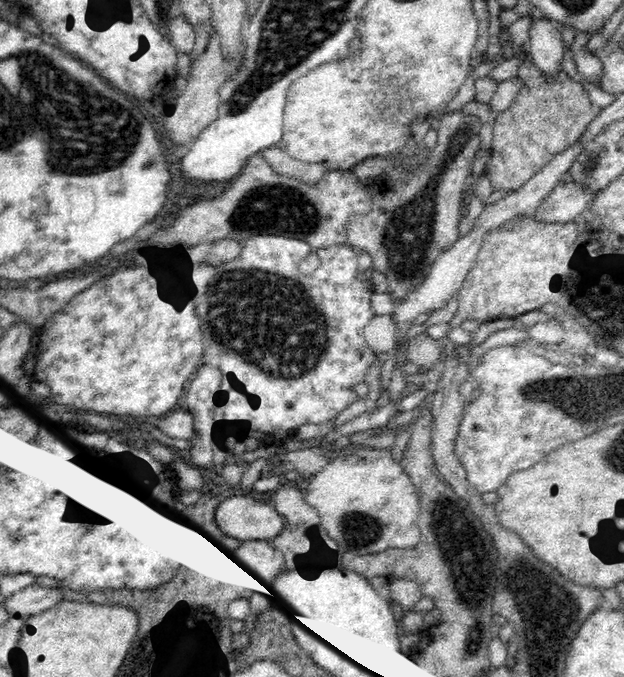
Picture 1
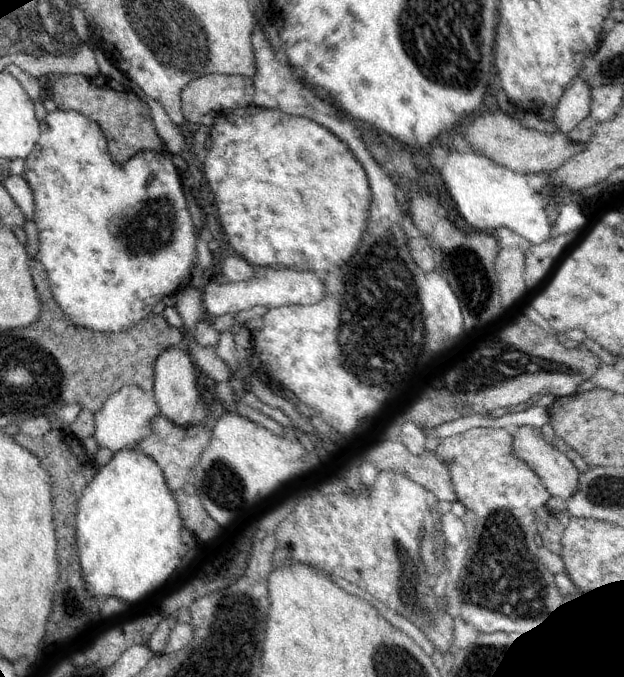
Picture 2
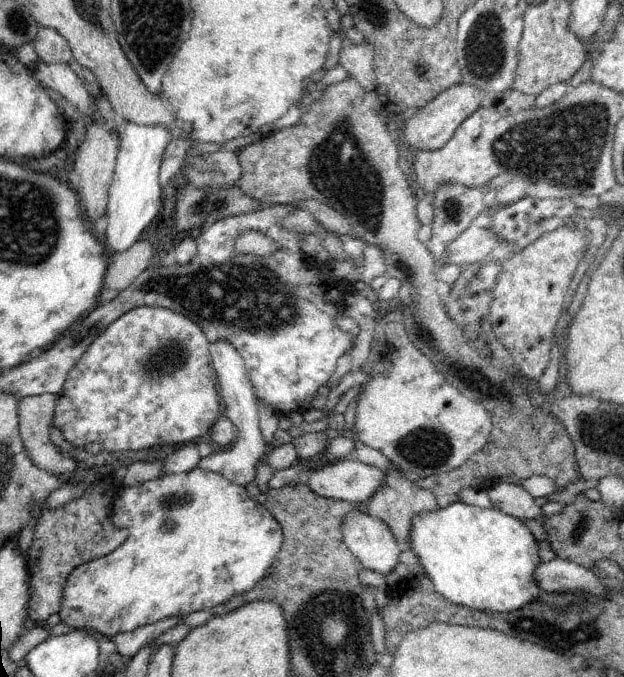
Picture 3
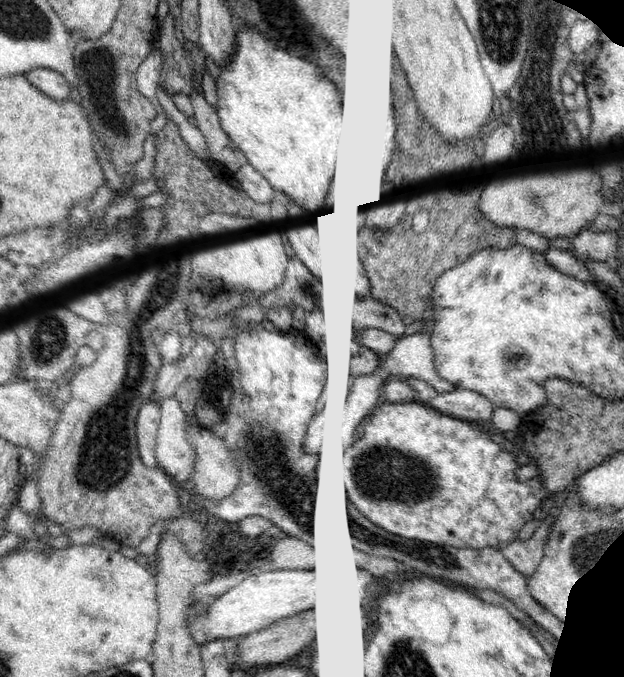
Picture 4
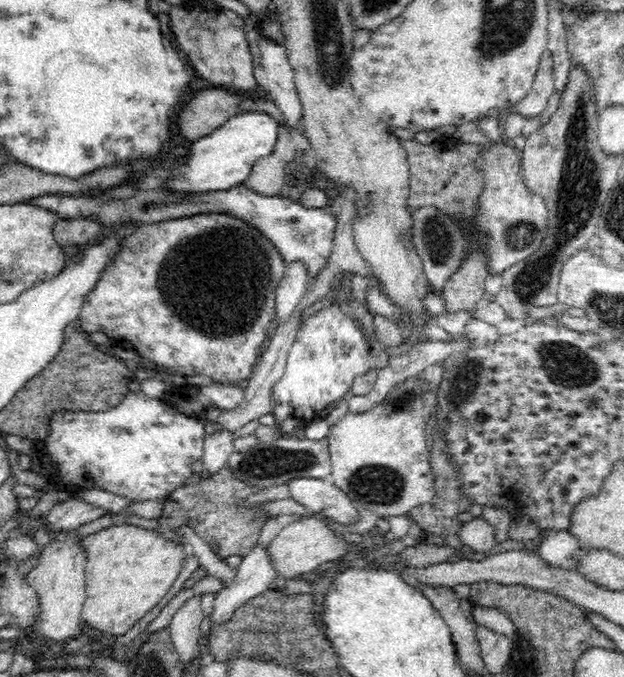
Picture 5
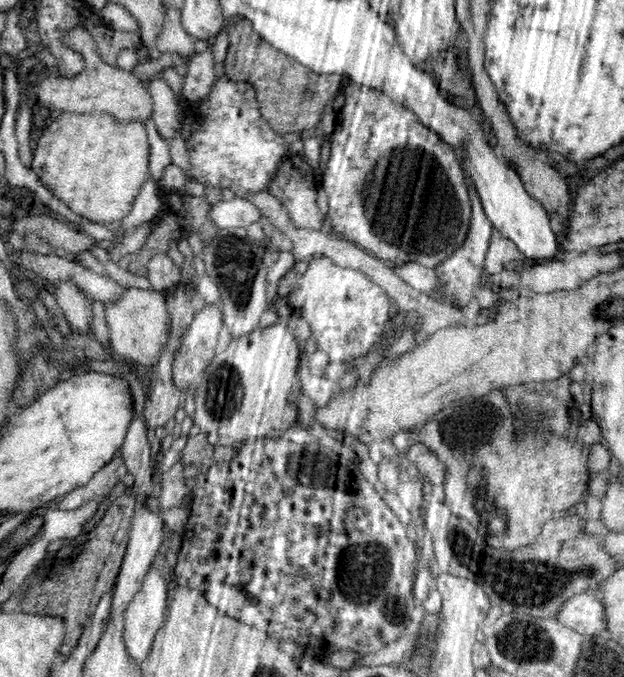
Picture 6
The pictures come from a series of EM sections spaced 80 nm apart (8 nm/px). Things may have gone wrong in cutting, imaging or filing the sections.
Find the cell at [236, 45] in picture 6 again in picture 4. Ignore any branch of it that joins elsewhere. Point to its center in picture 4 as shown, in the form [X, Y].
[575, 429]

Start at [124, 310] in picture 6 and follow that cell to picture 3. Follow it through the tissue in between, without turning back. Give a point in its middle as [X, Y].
[401, 499]

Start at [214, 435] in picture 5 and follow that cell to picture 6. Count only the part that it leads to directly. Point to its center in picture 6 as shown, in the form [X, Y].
[237, 213]

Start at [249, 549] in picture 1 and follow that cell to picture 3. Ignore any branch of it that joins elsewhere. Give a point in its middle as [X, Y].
[372, 541]

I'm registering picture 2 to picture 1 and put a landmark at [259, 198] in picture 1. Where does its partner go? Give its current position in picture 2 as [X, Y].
[476, 260]

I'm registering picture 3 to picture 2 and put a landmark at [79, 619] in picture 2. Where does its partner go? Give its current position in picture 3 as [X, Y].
[536, 611]

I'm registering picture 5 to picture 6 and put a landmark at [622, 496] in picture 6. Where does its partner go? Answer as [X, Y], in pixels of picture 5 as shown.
[521, 101]

